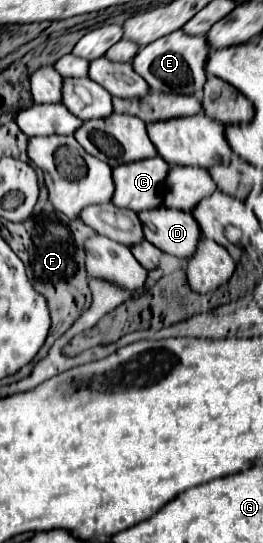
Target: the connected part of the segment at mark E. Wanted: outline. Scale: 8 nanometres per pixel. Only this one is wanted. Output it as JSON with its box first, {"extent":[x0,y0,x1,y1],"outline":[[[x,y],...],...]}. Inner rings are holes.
{"extent":[132,30,208,98],"outline":[[[176,30],[142,48],[132,60],[132,66],[148,82],[152,92],[174,92],[174,94],[190,94],[200,98],[206,80],[204,72],[206,58],[208,58],[206,36],[190,36],[184,30]]]}

